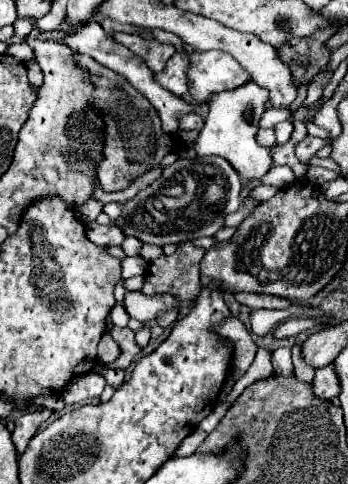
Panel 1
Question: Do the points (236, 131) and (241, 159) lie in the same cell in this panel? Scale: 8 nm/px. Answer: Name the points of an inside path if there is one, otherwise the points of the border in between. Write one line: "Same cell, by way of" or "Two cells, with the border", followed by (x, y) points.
Same cell, by way of (241, 143)

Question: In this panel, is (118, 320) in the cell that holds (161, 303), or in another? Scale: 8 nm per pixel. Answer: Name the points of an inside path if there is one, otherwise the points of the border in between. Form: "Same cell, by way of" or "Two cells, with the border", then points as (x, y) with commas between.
Two cells, with the border (122, 302), (125, 305), (125, 310), (127, 310), (130, 319)

